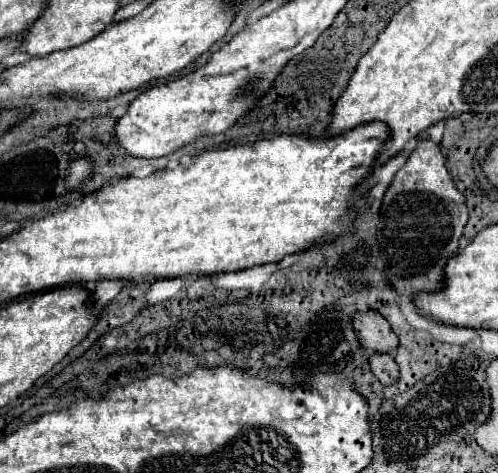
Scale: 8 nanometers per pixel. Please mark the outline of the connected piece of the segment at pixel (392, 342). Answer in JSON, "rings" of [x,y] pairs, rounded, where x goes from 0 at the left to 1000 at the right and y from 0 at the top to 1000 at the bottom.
{"rings":[[[715,660],[711,664],[711,698],[731,736],[771,736],[771,744],[799,736],[799,710],[787,702],[783,685],[759,660]]]}

